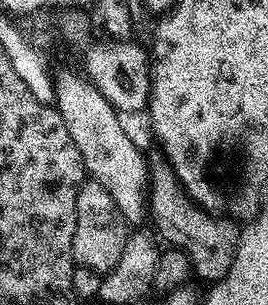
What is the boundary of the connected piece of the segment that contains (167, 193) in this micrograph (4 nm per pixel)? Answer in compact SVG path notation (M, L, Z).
M168 172L161 173L151 181L151 213L157 227L156 236L172 248L182 249L190 259L191 269L208 283L223 280L231 263L235 263L235 251L239 240L239 225L236 221L215 218L196 207L183 194L181 187Z

